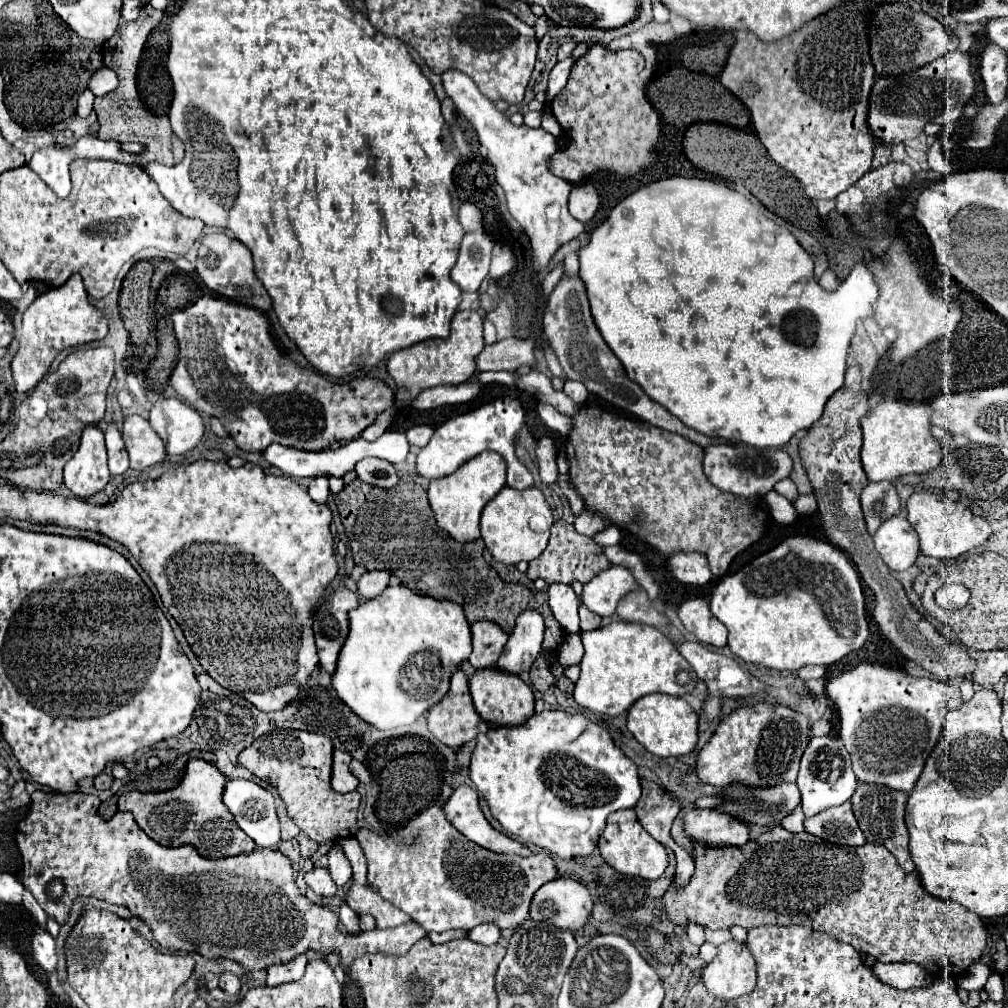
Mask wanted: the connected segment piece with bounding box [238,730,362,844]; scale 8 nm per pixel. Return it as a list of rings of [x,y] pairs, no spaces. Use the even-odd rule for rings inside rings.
[[[274,730],[270,734],[264,734],[258,738],[254,744],[244,748],[238,754],[238,764],[250,770],[254,776],[260,780],[272,784],[282,802],[288,808],[288,816],[292,822],[314,842],[324,844],[324,842],[334,842],[338,838],[350,838],[358,830],[358,808],[362,802],[360,792],[352,794],[340,794],[334,792],[330,786],[330,774],[332,774],[332,742],[324,734],[312,734],[312,732],[300,732],[300,730]]]

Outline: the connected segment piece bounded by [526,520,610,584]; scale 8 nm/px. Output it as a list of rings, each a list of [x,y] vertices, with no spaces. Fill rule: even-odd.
[[[556,520],[552,524],[550,530],[550,542],[546,546],[546,550],[542,552],[542,556],[538,556],[538,560],[532,560],[528,566],[528,578],[530,580],[546,580],[546,584],[554,584],[554,582],[562,582],[562,584],[572,584],[574,580],[586,584],[590,582],[590,578],[598,576],[598,572],[606,570],[606,566],[610,566],[608,558],[604,556],[602,548],[594,544],[592,538],[586,538],[582,534],[578,534],[574,530],[572,524],[568,524],[566,520]]]

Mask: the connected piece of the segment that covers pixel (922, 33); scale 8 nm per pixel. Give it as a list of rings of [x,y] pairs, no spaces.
[[[904,4],[878,6],[870,22],[870,38],[872,38],[870,40],[872,62],[874,62],[876,74],[912,72],[914,68],[920,68],[940,58],[942,54],[956,50],[958,46],[958,38],[952,32],[946,32],[946,28],[936,18],[922,12],[916,14],[910,8],[904,8]]]

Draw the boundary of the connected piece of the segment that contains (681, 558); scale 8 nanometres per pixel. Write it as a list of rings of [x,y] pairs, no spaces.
[[[684,552],[674,554],[670,558],[670,568],[672,568],[672,574],[676,576],[676,580],[682,584],[704,586],[712,578],[706,558],[702,554],[684,554]]]

